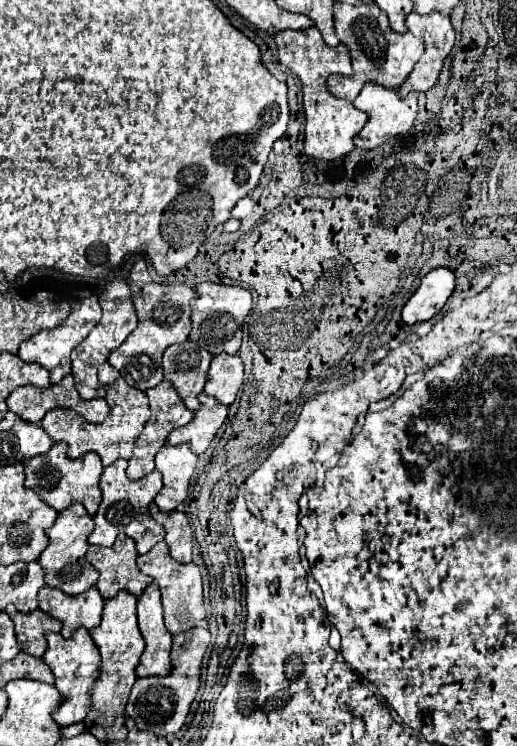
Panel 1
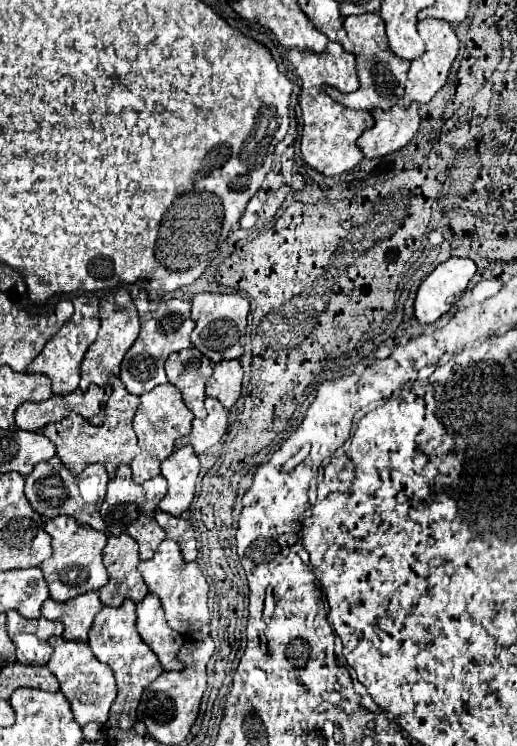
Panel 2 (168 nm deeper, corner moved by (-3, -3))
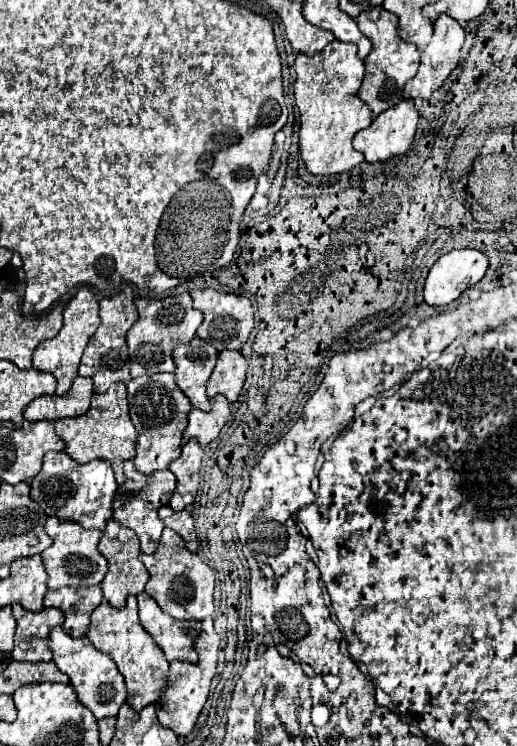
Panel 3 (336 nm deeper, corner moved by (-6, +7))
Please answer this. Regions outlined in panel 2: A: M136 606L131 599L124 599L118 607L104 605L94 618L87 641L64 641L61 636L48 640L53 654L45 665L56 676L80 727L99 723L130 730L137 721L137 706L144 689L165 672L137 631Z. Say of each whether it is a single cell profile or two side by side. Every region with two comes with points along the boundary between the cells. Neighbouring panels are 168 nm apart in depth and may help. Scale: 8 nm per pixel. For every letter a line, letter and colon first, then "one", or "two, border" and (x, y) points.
A: two, border (87, 640), (88, 647), (110, 668), (115, 679), (116, 695), (108, 710), (105, 724)

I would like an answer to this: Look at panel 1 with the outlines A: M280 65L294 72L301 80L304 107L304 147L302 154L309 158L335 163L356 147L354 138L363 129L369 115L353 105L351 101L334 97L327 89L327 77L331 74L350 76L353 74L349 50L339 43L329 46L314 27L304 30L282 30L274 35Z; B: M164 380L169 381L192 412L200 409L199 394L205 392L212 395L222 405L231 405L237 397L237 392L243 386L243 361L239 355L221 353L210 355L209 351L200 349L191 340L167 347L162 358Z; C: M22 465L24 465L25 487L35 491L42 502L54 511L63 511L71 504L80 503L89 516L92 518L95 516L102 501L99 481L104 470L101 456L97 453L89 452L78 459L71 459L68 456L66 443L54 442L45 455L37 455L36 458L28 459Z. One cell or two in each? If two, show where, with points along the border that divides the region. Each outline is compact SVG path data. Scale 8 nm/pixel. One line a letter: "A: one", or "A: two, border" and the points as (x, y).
A: one
B: two, border (213, 355), (207, 369), (203, 386), (204, 391)
C: one

